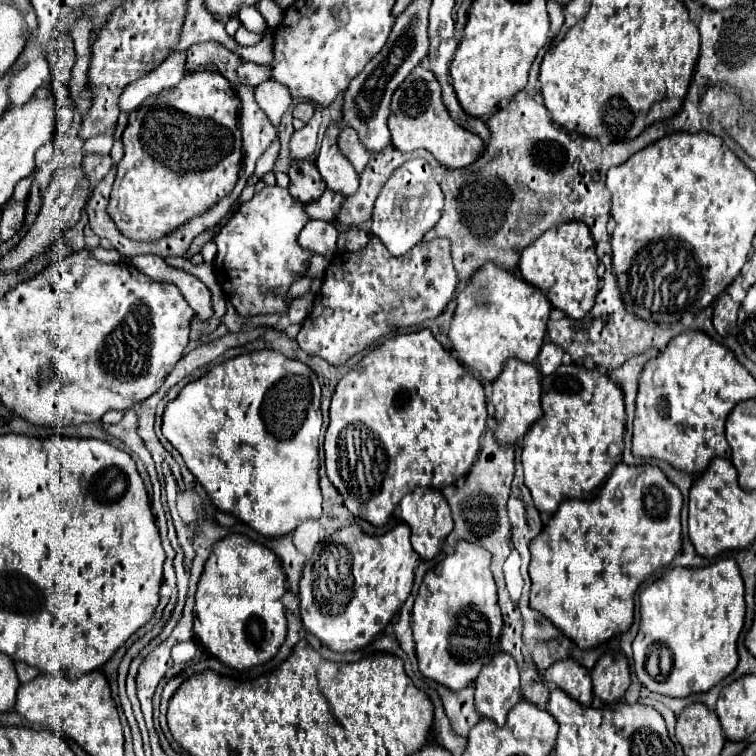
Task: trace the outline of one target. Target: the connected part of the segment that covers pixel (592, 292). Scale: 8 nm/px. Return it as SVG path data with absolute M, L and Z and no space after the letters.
M565 222L541 234L533 244L529 244L519 260L519 272L523 280L535 284L543 292L553 290L553 306L564 312L569 318L583 318L595 304L599 290L597 278L597 254L595 240L587 224L583 222Z

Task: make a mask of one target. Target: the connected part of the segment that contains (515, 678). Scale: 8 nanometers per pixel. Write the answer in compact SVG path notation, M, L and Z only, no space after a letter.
M499 652L487 666L481 668L475 680L475 706L485 718L491 718L497 726L503 726L509 710L521 700L519 670L515 660Z

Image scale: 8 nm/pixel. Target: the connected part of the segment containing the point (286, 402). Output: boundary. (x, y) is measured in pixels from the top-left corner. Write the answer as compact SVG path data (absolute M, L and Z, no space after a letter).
M259 350L259 352L241 354L237 358L231 358L223 364L215 366L203 378L189 382L179 392L179 396L167 404L167 410L163 414L163 436L183 456L189 472L205 488L205 492L209 494L209 498L213 500L213 504L219 510L241 518L243 522L247 522L251 528L255 528L259 534L263 534L267 538L279 538L279 536L293 532L305 520L315 520L321 516L321 490L319 490L319 474L317 474L317 470L319 470L319 432L321 432L319 406L321 406L321 386L319 386L315 372L307 364L303 364L299 360L291 360L275 350Z

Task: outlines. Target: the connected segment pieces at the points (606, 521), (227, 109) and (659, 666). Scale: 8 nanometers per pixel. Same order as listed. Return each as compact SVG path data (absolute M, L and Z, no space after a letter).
M617 464L613 474L609 476L609 480L605 482L605 486L599 490L599 494L593 500L567 500L563 502L557 512L551 516L549 524L543 528L543 532L531 540L531 564L529 564L529 576L531 576L531 608L535 608L537 612L541 612L543 616L547 616L567 638L571 638L579 648L587 650L587 648L595 648L597 644L623 634L629 630L629 626L633 624L633 596L635 590L639 588L639 584L653 574L657 568L667 566L675 554L681 550L681 522L679 522L679 514L681 514L681 492L675 484L671 484L667 480L667 476L661 472L661 468L657 466L627 466L627 464Z
M193 72L193 74L185 74L185 78L171 90L163 90L157 96L147 98L137 110L133 110L129 114L129 124L123 132L123 160L117 166L117 178L111 190L111 200L107 206L109 216L115 220L117 228L121 230L121 234L125 234L127 238L133 240L157 240L167 236L169 232L173 232L177 226L183 224L183 220L187 222L191 216L197 216L201 212L205 212L207 208L211 208L213 204L217 204L223 196L227 196L237 180L239 180L239 172L241 172L241 158L243 158L243 150L241 150L241 136L239 136L239 96L235 92L235 88L231 88L231 84L227 84L227 80L223 80L223 76L219 76L219 72Z
M723 558L705 568L669 568L641 592L639 602L641 626L633 640L633 658L635 674L647 690L671 698L685 698L693 692L711 690L737 668L737 640L745 622L745 584L735 560Z

